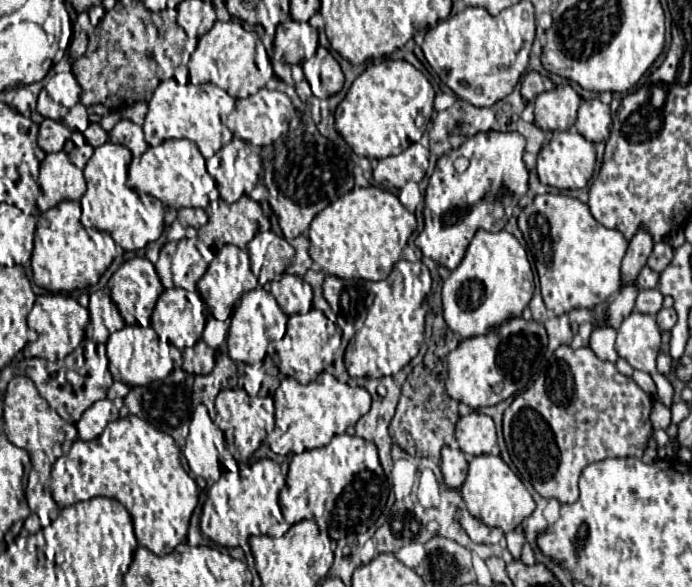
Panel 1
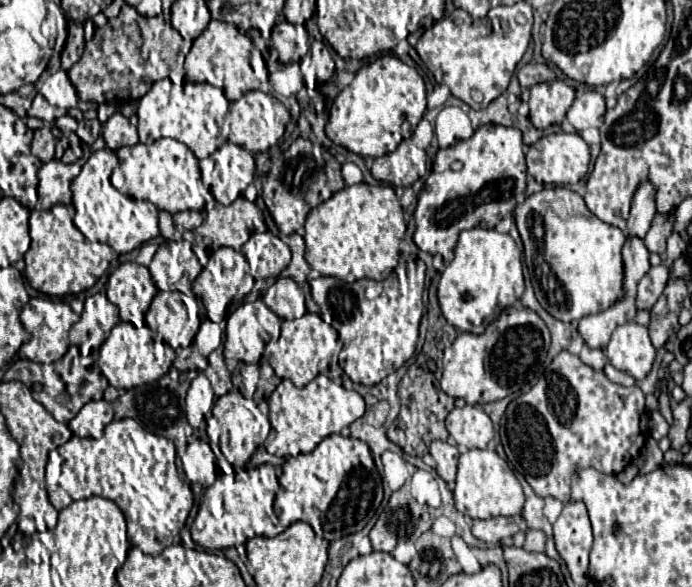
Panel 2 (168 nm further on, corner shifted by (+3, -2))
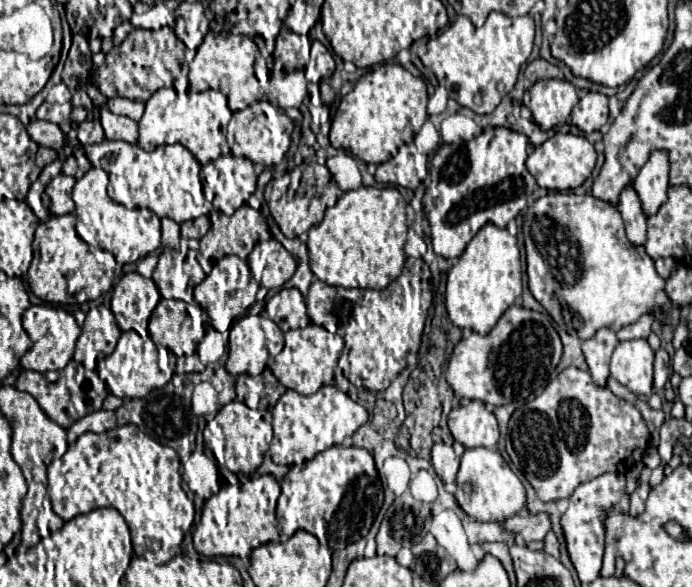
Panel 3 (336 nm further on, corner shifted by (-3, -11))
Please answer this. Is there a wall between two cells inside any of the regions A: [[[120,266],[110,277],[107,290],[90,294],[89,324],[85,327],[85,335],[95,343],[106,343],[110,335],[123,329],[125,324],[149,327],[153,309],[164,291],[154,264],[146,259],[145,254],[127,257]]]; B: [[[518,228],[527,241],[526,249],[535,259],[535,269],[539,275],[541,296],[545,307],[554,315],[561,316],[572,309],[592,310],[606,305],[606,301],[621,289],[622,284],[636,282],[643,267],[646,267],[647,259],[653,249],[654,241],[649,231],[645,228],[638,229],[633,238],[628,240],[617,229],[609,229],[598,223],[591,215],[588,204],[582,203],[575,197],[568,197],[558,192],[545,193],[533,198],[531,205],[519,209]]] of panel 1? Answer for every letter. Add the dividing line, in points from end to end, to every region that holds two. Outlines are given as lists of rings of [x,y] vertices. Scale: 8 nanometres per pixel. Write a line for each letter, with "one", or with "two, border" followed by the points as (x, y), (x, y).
A: two, border (107, 290), (110, 299), (125, 323)
B: two, border (628, 240), (620, 267), (622, 283)

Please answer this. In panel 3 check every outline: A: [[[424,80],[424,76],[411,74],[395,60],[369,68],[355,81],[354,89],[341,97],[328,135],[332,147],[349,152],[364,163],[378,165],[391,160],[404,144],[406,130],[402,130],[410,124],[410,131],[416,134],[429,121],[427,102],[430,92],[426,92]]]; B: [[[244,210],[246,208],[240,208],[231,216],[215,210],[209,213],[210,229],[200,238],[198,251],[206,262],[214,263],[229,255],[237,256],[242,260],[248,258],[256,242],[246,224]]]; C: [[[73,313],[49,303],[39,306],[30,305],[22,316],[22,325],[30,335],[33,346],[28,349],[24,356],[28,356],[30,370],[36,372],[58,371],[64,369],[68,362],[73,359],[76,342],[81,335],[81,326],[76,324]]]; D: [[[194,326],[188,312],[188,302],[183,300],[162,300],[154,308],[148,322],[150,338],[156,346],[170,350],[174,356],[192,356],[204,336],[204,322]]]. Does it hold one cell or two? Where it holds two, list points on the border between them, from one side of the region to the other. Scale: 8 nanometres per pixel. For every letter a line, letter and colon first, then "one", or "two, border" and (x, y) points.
A: one
B: one
C: one
D: one

